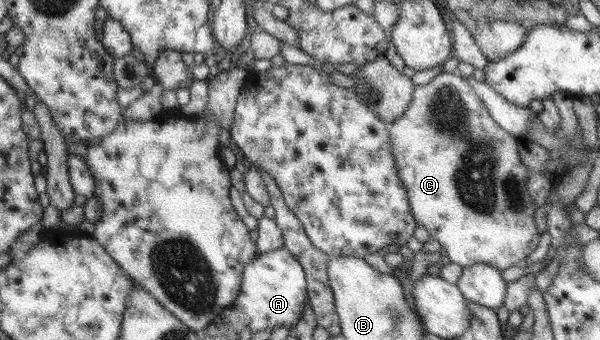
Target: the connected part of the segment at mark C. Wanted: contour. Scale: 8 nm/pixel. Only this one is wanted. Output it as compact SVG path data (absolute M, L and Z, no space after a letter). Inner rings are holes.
M455 71L452 73L438 73L427 84L418 85L413 88L412 98L407 109L402 112L402 117L387 125L388 138L391 146L397 173L407 192L408 204L413 219L418 226L428 231L430 237L437 240L442 246L442 253L448 256L450 263L458 264L462 269L474 264L486 264L498 272L510 266L517 266L524 262L530 252L538 246L540 232L534 225L535 202L525 187L528 169L520 161L518 155L518 144L515 137L508 135L502 128L498 127L489 116L487 108L482 104L478 95L472 90L470 83Z

